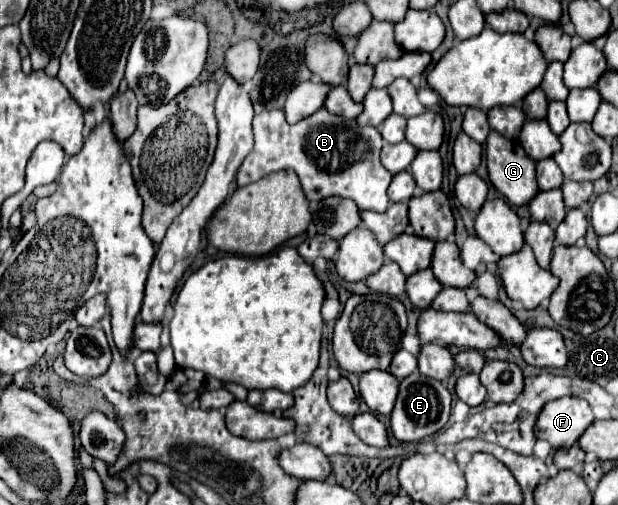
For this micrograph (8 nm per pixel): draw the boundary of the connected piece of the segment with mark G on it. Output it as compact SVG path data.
M494 130L490 132L488 140L486 140L486 166L488 166L488 176L490 182L494 184L494 188L498 192L504 194L504 198L512 204L512 206L526 206L538 190L536 184L536 162L526 154L526 150L522 148L520 142L516 140L508 140L500 134L496 134Z

